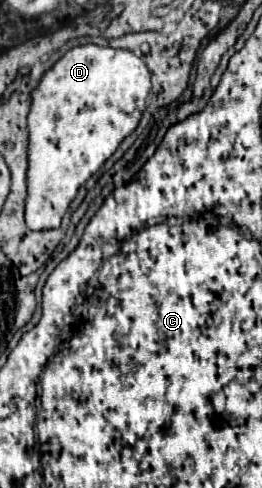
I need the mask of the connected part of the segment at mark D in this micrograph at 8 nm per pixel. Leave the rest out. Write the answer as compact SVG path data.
M77 46L45 72L39 86L33 90L27 126L29 196L24 218L31 230L59 228L77 190L137 128L149 92L151 80L145 62L129 50L109 46Z

